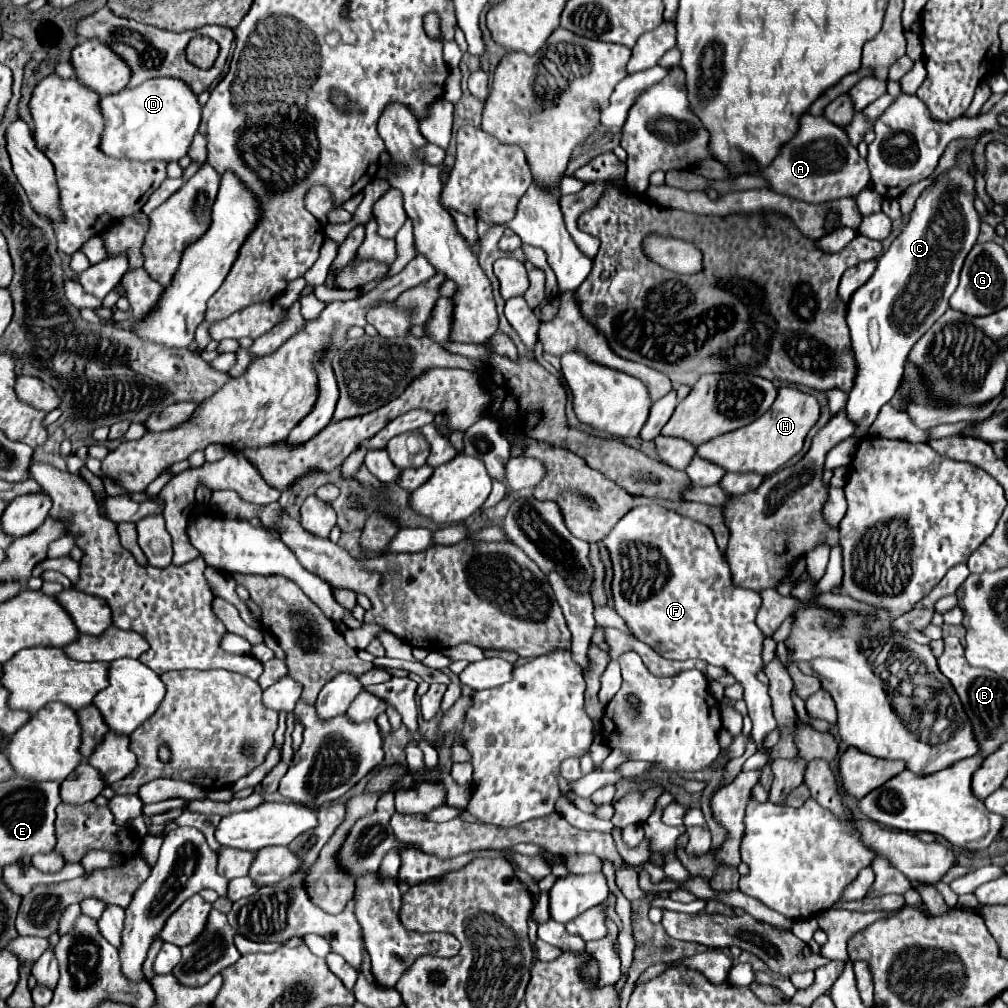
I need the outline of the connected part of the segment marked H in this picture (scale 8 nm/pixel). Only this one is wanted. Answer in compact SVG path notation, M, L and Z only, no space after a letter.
M794 386L778 388L778 398L772 408L756 418L752 424L728 432L720 438L708 440L696 448L696 454L708 462L716 462L716 466L726 472L756 472L762 476L770 476L780 466L784 466L794 454L802 450L804 438L810 428L818 422L820 406L814 396L800 392Z

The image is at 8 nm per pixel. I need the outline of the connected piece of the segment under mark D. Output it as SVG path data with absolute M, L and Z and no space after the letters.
M152 78L136 88L102 96L100 114L104 116L104 132L100 150L112 158L128 160L180 160L186 156L192 136L200 124L200 104L196 94L176 78Z

